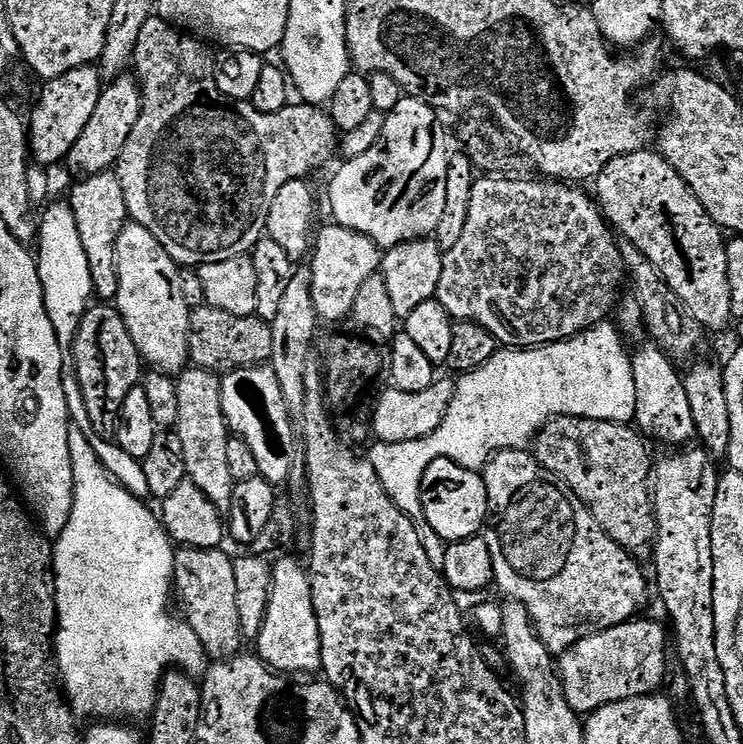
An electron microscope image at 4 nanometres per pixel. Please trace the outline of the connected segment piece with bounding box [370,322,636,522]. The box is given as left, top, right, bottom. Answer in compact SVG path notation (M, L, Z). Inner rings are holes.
M596 322L569 340L543 344L541 348L501 347L492 355L490 362L472 372L463 373L455 381L453 400L436 430L420 440L377 446L378 448L370 452L372 465L384 491L410 519L420 522L424 518L420 483L426 474L426 466L430 466L430 462L438 458L452 460L463 468L483 469L498 452L527 449L533 443L536 433L555 416L581 416L587 420L631 425L636 418L632 356L624 349L620 338L622 336L615 323Z

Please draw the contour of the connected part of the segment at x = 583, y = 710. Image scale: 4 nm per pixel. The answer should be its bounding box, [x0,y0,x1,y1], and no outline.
[558,618,670,714]

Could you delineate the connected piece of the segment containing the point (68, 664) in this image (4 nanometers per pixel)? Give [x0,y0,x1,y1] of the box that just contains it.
[52,427,210,722]

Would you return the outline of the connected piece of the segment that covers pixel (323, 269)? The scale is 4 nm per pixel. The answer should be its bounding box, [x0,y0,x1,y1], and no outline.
[310,222,382,321]

